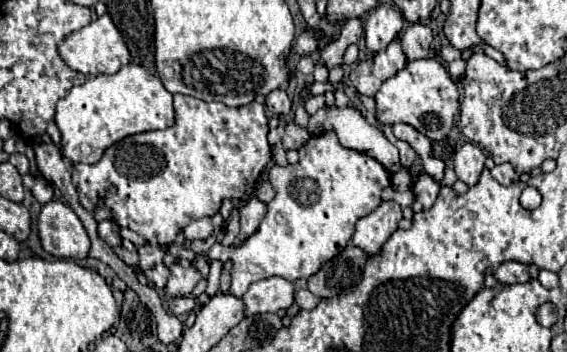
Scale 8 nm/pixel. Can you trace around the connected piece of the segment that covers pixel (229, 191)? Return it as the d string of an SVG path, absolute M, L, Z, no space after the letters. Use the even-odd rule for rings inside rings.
M175 95L175 125L165 131L147 131L121 139L111 145L103 157L93 163L73 165L73 183L79 191L81 205L93 211L99 205L99 197L113 211L117 225L129 227L131 231L145 237L149 243L165 245L175 241L177 231L187 227L193 219L209 217L219 211L223 199L235 199L245 193L247 181L259 177L259 173L271 161L271 145L267 141L267 117L261 103L249 103L231 109L223 103L205 103L189 95ZM109 187L117 191L111 195Z

